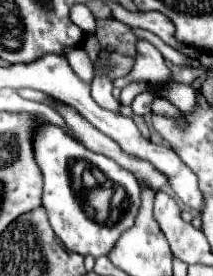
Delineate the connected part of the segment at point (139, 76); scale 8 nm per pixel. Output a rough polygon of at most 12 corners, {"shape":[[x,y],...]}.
{"shape":[[137,39],[137,61],[127,77],[115,79],[123,89],[131,81],[165,85],[171,71],[161,53]]}

